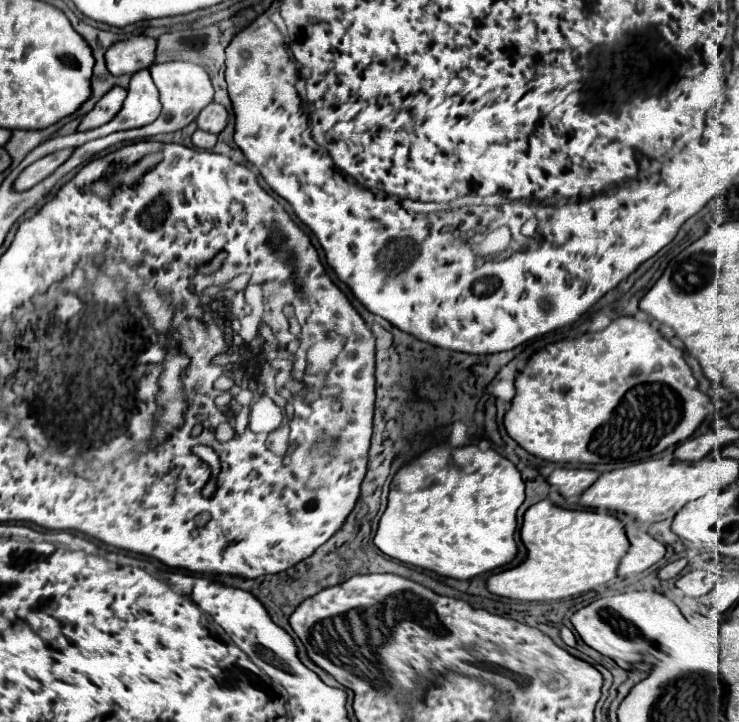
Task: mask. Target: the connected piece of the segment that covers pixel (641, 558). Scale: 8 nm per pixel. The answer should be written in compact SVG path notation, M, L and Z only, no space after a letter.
M620 514L620 520L626 526L626 534L630 538L630 550L620 562L618 576L630 576L630 574L642 574L656 562L660 562L666 554L666 546L654 540L650 534L646 534L638 522L632 516Z

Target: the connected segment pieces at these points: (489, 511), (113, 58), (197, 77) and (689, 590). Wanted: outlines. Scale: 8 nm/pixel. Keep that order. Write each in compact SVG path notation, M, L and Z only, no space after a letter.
M442 444L396 472L374 546L398 562L436 572L438 576L472 580L516 558L516 510L522 502L524 482L510 460L492 448L484 452L478 446L452 450L448 444Z
M134 36L130 40L118 42L106 52L106 66L114 76L136 74L146 70L156 60L156 40L148 36Z
M166 62L166 64L154 64L152 66L152 78L160 92L162 102L162 114L152 122L152 136L176 132L186 128L204 106L208 106L214 100L214 88L210 82L208 72L202 66L190 64L190 62Z
M692 570L676 580L676 586L684 592L684 596L690 596L690 598L708 594L714 584L716 584L716 576L704 570Z

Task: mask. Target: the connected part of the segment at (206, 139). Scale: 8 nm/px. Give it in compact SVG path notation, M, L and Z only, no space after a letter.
M196 130L192 134L192 144L200 150L210 150L214 144L216 144L216 134L210 134L210 132L204 132L204 130Z

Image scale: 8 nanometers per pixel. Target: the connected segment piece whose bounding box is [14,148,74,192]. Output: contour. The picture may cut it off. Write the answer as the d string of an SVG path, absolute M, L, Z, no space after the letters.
M64 148L64 150L58 150L54 154L48 154L40 160L36 160L34 164L30 164L20 176L18 180L14 182L14 188L16 190L30 190L34 188L36 184L40 184L40 180L44 180L48 174L52 174L60 164L64 164L64 160L68 160L68 156L72 156L74 148Z

